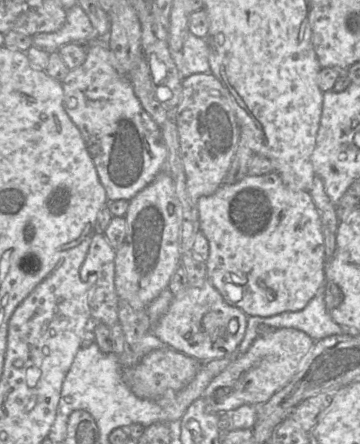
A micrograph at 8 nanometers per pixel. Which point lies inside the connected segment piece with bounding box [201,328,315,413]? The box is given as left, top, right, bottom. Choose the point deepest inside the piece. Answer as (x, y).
(272, 360)

